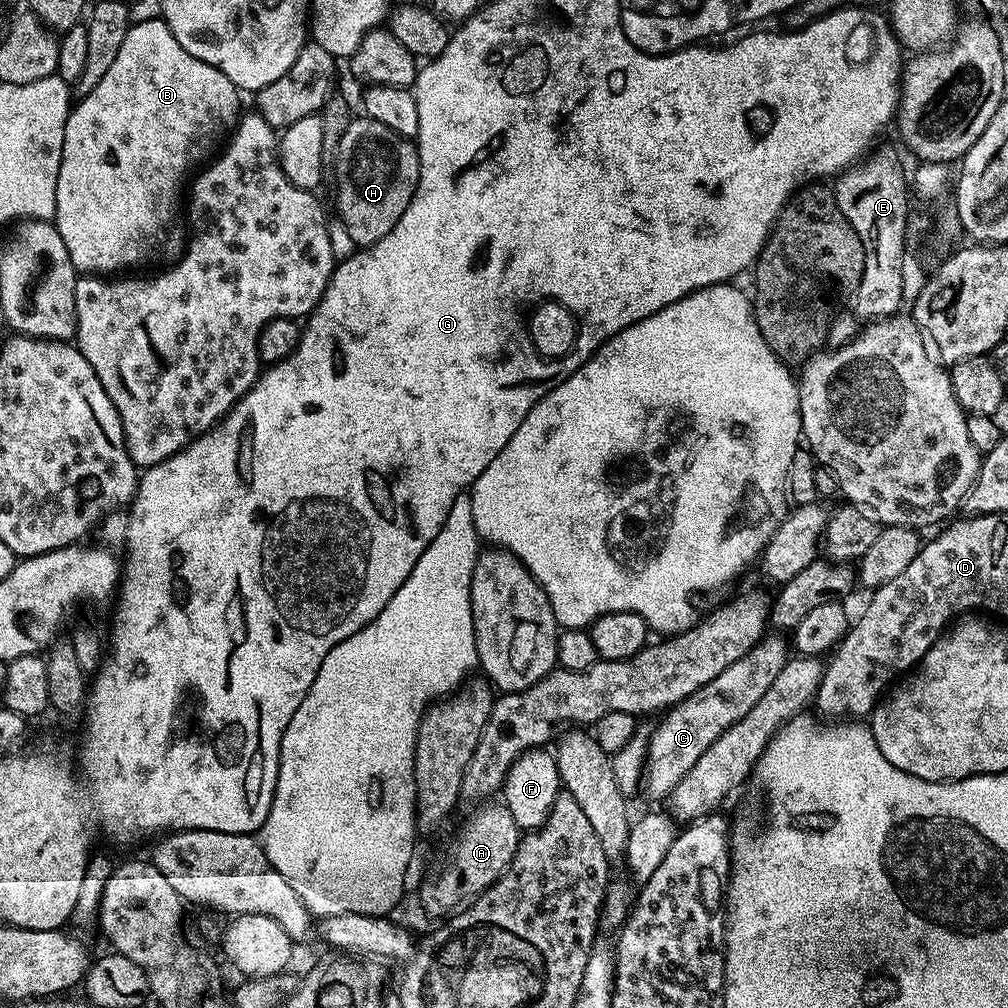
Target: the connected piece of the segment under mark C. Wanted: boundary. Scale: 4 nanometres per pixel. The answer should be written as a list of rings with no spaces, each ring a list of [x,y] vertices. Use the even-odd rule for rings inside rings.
[[[772,634],[763,637],[755,647],[738,659],[733,665],[728,666],[717,678],[711,680],[706,687],[702,687],[696,694],[688,696],[680,704],[675,705],[667,711],[667,716],[655,730],[652,738],[649,737],[646,753],[645,765],[642,773],[643,791],[648,791],[648,796],[652,800],[663,801],[674,790],[674,786],[682,780],[686,772],[698,762],[698,758],[709,749],[709,746],[715,742],[722,733],[730,726],[736,724],[758,704],[758,699],[762,694],[769,692],[770,686],[774,684],[774,678],[778,676],[779,671],[785,666],[785,662],[790,658],[789,643],[780,637],[783,635]]]

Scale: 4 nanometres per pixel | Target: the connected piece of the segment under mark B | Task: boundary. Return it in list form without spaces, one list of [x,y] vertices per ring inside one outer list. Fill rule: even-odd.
[[[163,19],[133,23],[129,27],[126,42],[122,42],[122,50],[118,50],[118,58],[114,58],[110,70],[106,70],[106,78],[102,78],[102,82],[98,82],[98,86],[94,86],[94,90],[90,90],[83,97],[84,101],[81,104],[79,101],[73,107],[72,111],[68,113],[66,122],[62,162],[58,170],[54,223],[58,234],[62,234],[62,242],[66,242],[70,262],[75,266],[77,273],[120,274],[125,270],[135,269],[132,268],[135,264],[144,264],[147,260],[158,259],[163,252],[177,251],[176,253],[179,253],[185,247],[185,237],[183,235],[180,237],[180,220],[182,224],[180,191],[183,188],[185,191],[186,181],[189,179],[188,172],[195,173],[213,155],[212,147],[215,146],[216,140],[223,141],[236,127],[236,122],[242,115],[240,96],[242,97],[241,89],[237,88],[234,82],[230,82],[230,78],[226,78],[226,74],[222,74],[222,70],[194,58],[194,54],[190,54],[178,42],[178,38],[174,38],[174,34]]]

